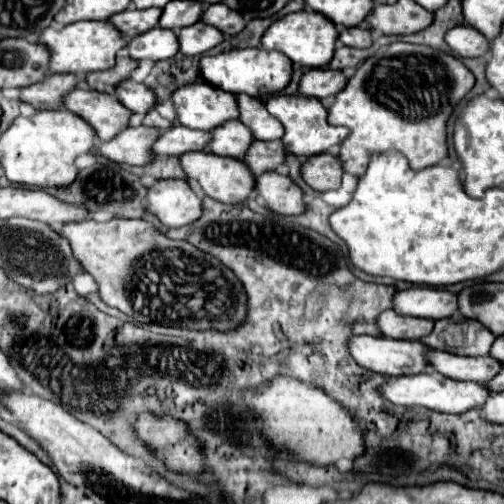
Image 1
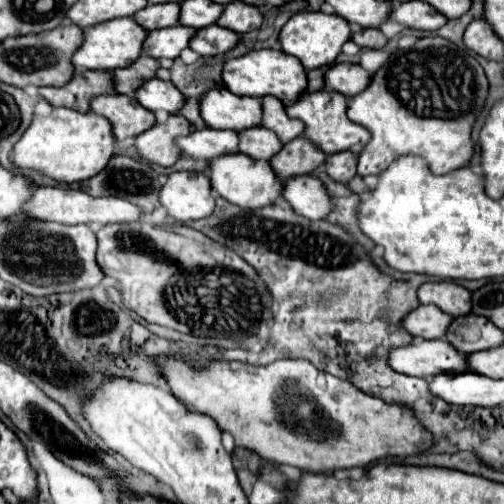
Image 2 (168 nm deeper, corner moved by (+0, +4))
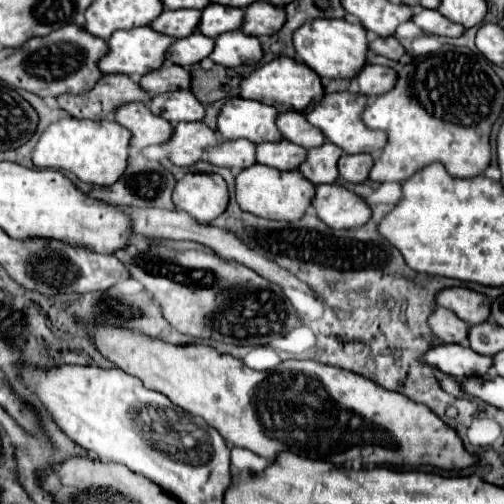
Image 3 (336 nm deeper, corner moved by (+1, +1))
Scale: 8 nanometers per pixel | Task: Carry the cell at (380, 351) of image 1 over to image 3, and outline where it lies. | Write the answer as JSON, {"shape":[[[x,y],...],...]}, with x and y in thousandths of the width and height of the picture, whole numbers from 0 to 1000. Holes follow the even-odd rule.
{"shape":[[[867,685],[843,700],[843,716],[907,752],[931,752],[931,744],[962,744],[978,728],[978,712],[942,700],[919,685]]]}

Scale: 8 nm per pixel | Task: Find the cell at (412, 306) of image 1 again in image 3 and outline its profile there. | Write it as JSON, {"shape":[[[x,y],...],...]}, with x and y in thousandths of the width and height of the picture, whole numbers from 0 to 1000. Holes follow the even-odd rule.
{"shape":[[[895,569],[875,577],[867,585],[867,605],[903,617],[907,629],[931,641],[935,649],[962,641],[974,625],[970,593],[958,581],[946,581],[927,569]]]}

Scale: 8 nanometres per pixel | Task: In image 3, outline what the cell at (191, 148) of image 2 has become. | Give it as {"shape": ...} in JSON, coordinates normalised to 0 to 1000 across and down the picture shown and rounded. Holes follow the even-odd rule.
{"shape":[[[470,276],[470,280],[438,280],[435,292],[423,292],[407,304],[407,315],[435,331],[454,335],[486,335],[510,323],[506,315],[506,288],[494,276]]]}

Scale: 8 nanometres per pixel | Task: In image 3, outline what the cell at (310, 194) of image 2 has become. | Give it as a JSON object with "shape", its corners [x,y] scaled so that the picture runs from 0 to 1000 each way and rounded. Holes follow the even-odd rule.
{"shape":[[[673,363],[633,367],[625,379],[621,415],[633,435],[661,454],[716,450],[736,435],[736,411]]]}

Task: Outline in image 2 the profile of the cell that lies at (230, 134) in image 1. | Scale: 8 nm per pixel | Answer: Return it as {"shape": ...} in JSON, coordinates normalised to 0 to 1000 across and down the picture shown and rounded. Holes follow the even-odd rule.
{"shape":[[[500,250],[500,254],[476,258],[472,274],[476,274],[472,302],[512,317],[532,317],[536,310],[544,310],[544,302],[552,302],[552,294],[560,294],[560,282],[552,278],[552,270],[544,270],[544,262],[536,262],[524,250]]]}

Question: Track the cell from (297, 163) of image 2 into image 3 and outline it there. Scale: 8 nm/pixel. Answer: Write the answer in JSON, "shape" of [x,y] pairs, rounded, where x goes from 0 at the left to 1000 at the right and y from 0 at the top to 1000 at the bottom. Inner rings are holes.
{"shape":[[[641,284],[629,296],[613,296],[609,319],[597,327],[597,343],[621,363],[665,363],[673,355],[673,335],[669,319],[677,312],[677,296],[661,292],[661,284]]]}

